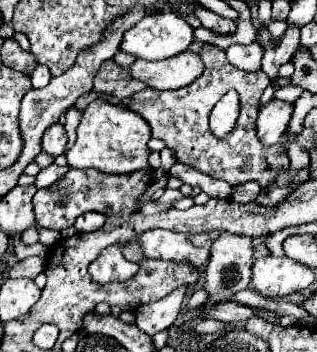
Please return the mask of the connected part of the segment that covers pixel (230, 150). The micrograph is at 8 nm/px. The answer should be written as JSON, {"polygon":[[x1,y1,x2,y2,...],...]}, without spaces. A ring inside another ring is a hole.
{"polygon":[[204,44,200,58,206,64,204,74,184,88,178,88,172,92,156,92,154,88,144,88,144,90,136,92,132,98,124,98,124,100,90,90,76,100,74,108,84,110,96,98,104,98,104,100,110,100,124,108,130,108,150,124,152,138,164,140,166,146,176,152,178,162,188,164,212,178,224,180,232,186,254,180,260,184,260,188,268,188,276,180,276,174,280,174,282,170,286,170,290,166,286,148,282,144,262,146,256,136,256,118,258,118,258,108,260,108,260,96,266,90,266,86,270,86,270,78,262,70,260,72,242,72,242,70,234,68,228,62,226,52,220,48,214,48,210,44],[228,90,236,90,240,96,240,116,238,116,234,130,226,138,218,140,208,130,208,114,210,114,212,106]]}

